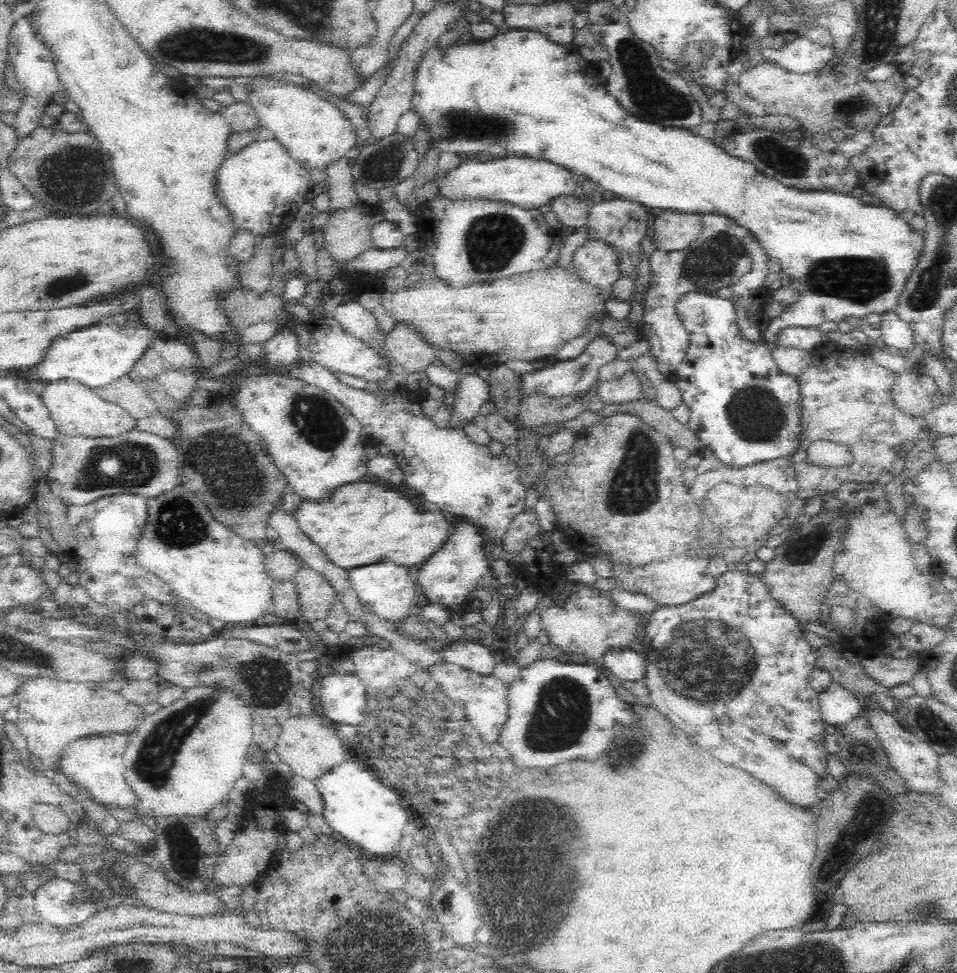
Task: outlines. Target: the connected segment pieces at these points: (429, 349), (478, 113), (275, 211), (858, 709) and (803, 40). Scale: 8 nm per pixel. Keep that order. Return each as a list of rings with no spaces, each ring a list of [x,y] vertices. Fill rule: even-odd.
[[[396,324],[393,330],[385,334],[385,347],[390,352],[390,358],[403,366],[408,374],[425,372],[426,367],[435,360],[433,345],[404,324]]]
[[[509,30],[496,34],[496,36],[477,40],[472,37],[474,42],[468,44],[454,44],[448,48],[440,48],[438,42],[434,42],[422,54],[420,64],[416,66],[413,74],[412,98],[410,98],[410,111],[420,124],[426,128],[428,136],[430,136],[429,146],[435,148],[439,152],[455,152],[459,154],[470,154],[470,152],[488,152],[493,159],[508,158],[510,156],[528,157],[542,159],[548,162],[555,162],[558,165],[565,166],[570,170],[576,178],[584,176],[587,178],[593,189],[610,190],[614,192],[616,197],[628,199],[644,205],[652,212],[657,211],[676,211],[686,214],[718,214],[724,217],[730,217],[738,223],[738,226],[747,228],[761,242],[763,249],[769,257],[778,260],[780,265],[780,274],[784,277],[784,282],[788,286],[798,289],[801,297],[794,305],[787,305],[779,316],[770,322],[770,326],[763,330],[761,334],[762,340],[766,343],[773,343],[778,340],[778,336],[784,329],[788,328],[807,328],[807,327],[825,327],[833,325],[843,320],[862,321],[868,314],[878,313],[880,316],[886,311],[893,310],[895,302],[900,291],[903,289],[904,283],[910,274],[912,268],[915,267],[917,252],[921,247],[922,234],[918,231],[912,231],[908,225],[907,216],[897,214],[894,210],[886,206],[875,204],[865,199],[858,199],[849,196],[848,193],[842,194],[829,190],[813,190],[805,191],[796,189],[795,187],[785,186],[778,180],[769,178],[748,161],[727,153],[727,150],[716,146],[712,135],[705,130],[687,129],[686,127],[664,126],[654,122],[646,122],[638,119],[634,114],[625,110],[614,96],[608,93],[607,80],[600,77],[600,72],[596,64],[588,63],[581,55],[579,47],[570,43],[568,45],[557,44],[549,40],[544,34],[533,32],[532,30]]]
[[[274,139],[251,142],[244,148],[233,153],[232,158],[224,160],[216,170],[216,196],[222,206],[230,213],[236,230],[249,230],[257,238],[267,236],[272,230],[283,231],[294,220],[300,206],[305,202],[305,196],[312,190],[309,170],[293,159],[284,147]]]
[[[832,682],[824,691],[819,693],[821,719],[826,726],[843,727],[856,716],[864,713],[864,709],[855,694],[852,694],[842,685]]]
[[[814,35],[798,36],[782,48],[771,48],[766,42],[761,53],[768,63],[795,74],[820,72],[832,60],[832,48]]]

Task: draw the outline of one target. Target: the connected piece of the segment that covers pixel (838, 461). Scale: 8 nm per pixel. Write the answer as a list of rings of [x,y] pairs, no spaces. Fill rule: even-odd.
[[[813,442],[807,450],[809,464],[823,467],[824,471],[831,471],[839,467],[850,465],[852,453],[844,444],[834,444],[834,442]]]

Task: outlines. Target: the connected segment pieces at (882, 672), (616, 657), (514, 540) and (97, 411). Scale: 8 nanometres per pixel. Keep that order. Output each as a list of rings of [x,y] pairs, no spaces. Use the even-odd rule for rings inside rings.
[[[903,653],[862,658],[860,666],[863,666],[864,671],[870,673],[876,681],[891,689],[898,685],[909,684],[920,670],[921,663],[916,662],[914,655]]]
[[[631,649],[609,651],[600,664],[616,683],[636,682],[645,678],[647,661],[641,653]]]
[[[534,510],[520,512],[514,516],[513,522],[504,538],[505,548],[509,552],[520,552],[524,546],[543,533]]]
[[[60,380],[50,382],[46,388],[38,388],[41,399],[49,410],[50,417],[58,426],[57,432],[62,434],[80,434],[88,438],[118,437],[136,429],[136,418],[127,410],[120,408],[115,402],[102,400],[96,392],[76,380]]]

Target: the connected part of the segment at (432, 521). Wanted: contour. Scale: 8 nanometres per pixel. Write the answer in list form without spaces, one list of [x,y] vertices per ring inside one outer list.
[[[374,479],[372,482],[355,482],[340,486],[326,504],[312,504],[304,499],[294,518],[306,536],[324,550],[327,558],[346,570],[377,562],[393,562],[414,570],[443,548],[453,530],[452,524],[446,522],[444,514],[439,510],[431,512],[428,505],[416,504],[414,500],[404,498],[404,491],[401,488],[394,487],[388,490],[386,486],[376,484]]]

